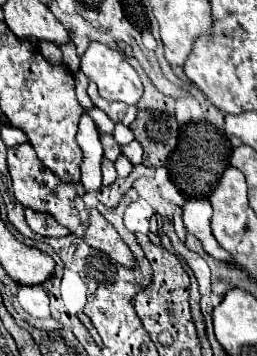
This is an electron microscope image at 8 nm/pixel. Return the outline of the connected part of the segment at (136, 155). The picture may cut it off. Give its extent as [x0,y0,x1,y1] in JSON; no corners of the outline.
[122,141,142,165]

